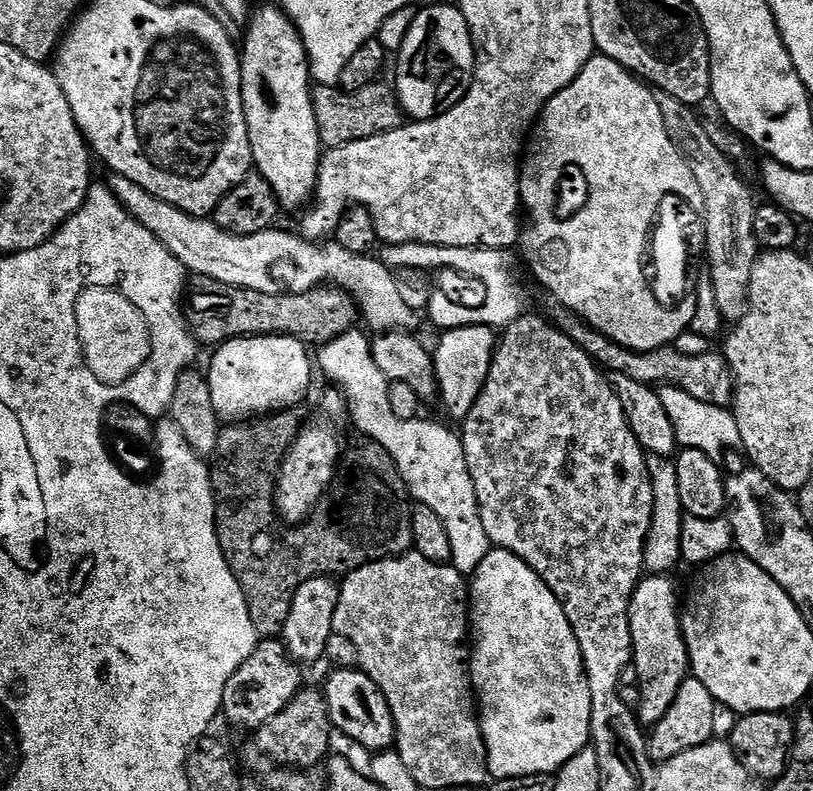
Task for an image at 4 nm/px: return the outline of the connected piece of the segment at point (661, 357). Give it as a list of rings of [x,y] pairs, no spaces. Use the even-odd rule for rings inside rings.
[[[553,307],[550,320],[559,328],[566,338],[575,342],[590,359],[605,373],[626,374],[626,378],[634,378],[634,382],[642,382],[653,386],[671,386],[690,394],[690,398],[698,398],[698,402],[706,402],[710,406],[731,409],[732,395],[736,393],[736,383],[723,351],[709,350],[697,356],[687,356],[679,352],[675,346],[655,348],[653,352],[635,352],[594,330],[581,316],[568,308]]]

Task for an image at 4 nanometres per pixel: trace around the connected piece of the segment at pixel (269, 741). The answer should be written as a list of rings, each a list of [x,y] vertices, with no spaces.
[[[319,687],[307,688],[297,692],[285,708],[274,714],[274,718],[255,729],[256,752],[264,760],[272,759],[273,765],[312,770],[315,764],[323,765],[329,755],[334,729],[328,703]]]

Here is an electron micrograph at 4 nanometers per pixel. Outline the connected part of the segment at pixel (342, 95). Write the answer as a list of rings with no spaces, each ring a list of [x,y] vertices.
[[[377,82],[366,86],[361,92],[346,92],[339,86],[316,86],[312,90],[312,105],[318,122],[320,143],[325,149],[346,146],[362,138],[374,138],[406,122],[404,107],[396,97],[396,89],[391,83]]]

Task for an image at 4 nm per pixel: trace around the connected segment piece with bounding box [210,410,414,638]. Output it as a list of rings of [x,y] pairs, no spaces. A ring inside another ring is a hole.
[[[285,410],[269,414],[263,418],[253,419],[251,422],[221,427],[214,457],[216,465],[213,463],[210,468],[212,491],[216,493],[216,533],[218,534],[218,542],[222,546],[230,570],[242,586],[250,610],[250,618],[256,627],[257,637],[260,638],[275,637],[283,629],[286,618],[290,614],[290,606],[294,602],[294,594],[298,590],[298,586],[302,586],[302,582],[306,582],[315,576],[340,578],[347,573],[358,570],[364,564],[373,564],[375,560],[387,560],[393,556],[403,556],[405,552],[412,548],[412,506],[414,501],[408,487],[404,485],[404,479],[400,476],[398,466],[390,458],[390,454],[382,446],[378,446],[373,440],[367,438],[357,439],[357,444],[352,444],[349,448],[347,445],[343,449],[340,467],[336,470],[336,478],[332,481],[331,488],[328,489],[324,499],[317,502],[315,510],[308,515],[304,523],[293,526],[281,520],[280,514],[276,510],[276,478],[280,465],[284,463],[284,457],[288,454],[288,449],[292,447],[292,443],[296,440],[296,435],[299,434],[302,427],[302,419],[300,420],[298,413],[299,411],[296,410]]]

